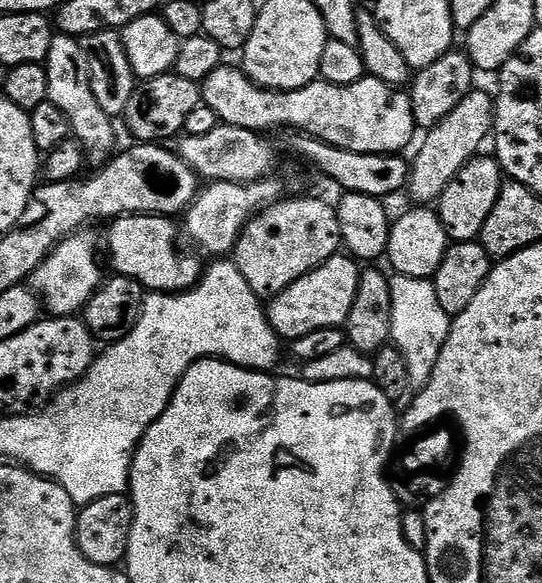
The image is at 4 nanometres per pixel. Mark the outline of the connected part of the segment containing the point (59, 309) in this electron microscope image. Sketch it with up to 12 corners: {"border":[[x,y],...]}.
{"border":[[65,238],[35,268],[50,315],[80,315],[101,286],[97,238]]}

